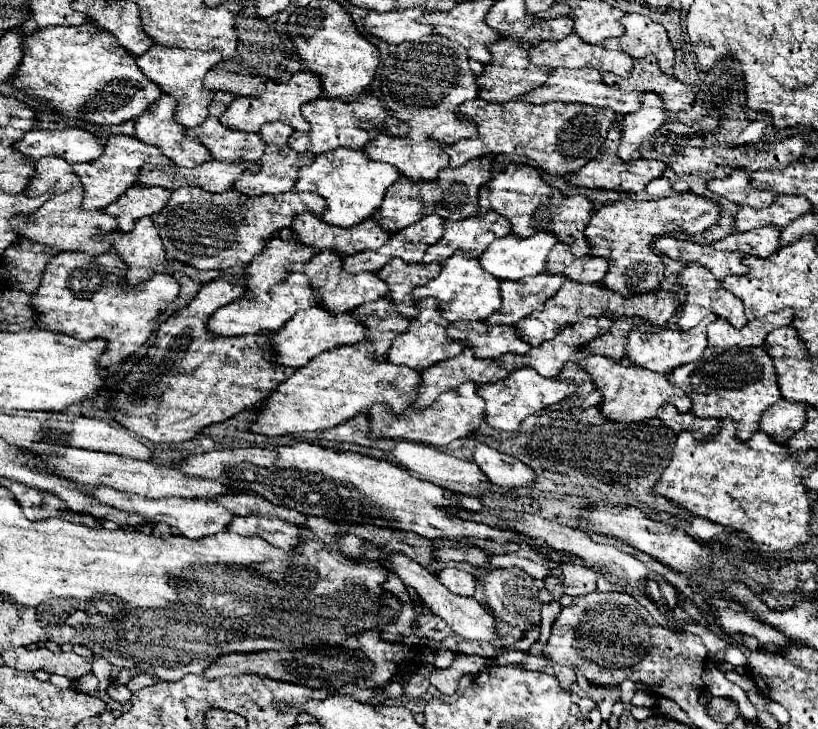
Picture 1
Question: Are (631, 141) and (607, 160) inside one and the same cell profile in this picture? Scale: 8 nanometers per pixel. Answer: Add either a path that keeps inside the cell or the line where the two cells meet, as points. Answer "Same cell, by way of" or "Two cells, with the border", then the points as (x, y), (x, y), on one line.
Two cells, with the border (623, 116), (623, 137), (620, 141), (618, 151), (619, 158), (622, 161), (631, 161), (633, 158), (637, 157)

